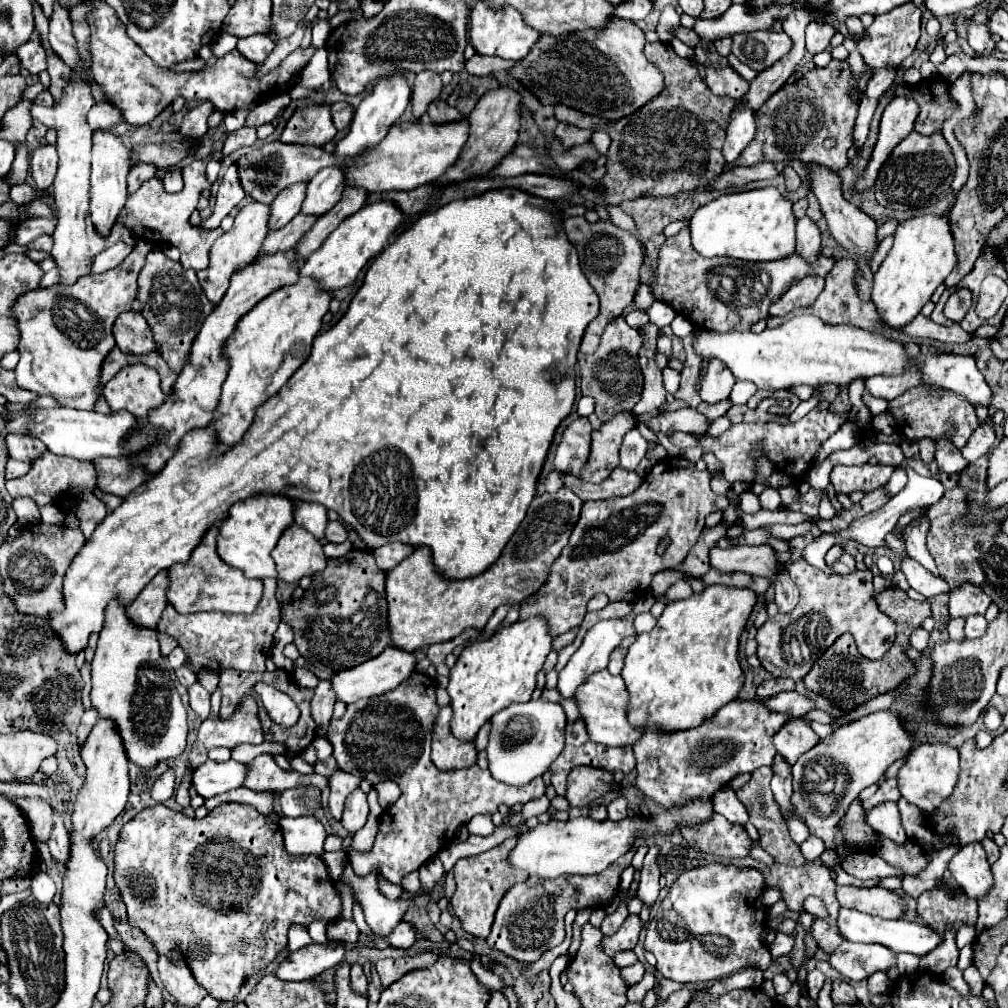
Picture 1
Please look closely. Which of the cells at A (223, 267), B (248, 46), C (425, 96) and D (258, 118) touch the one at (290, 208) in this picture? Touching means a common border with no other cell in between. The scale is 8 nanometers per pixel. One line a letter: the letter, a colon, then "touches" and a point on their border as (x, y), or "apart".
A: touches (268, 218)
B: apart
C: apart
D: apart

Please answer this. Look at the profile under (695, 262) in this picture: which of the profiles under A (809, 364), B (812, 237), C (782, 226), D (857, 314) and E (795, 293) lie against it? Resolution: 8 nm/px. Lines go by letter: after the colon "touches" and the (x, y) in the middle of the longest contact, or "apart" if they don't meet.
A: touches (720, 331)
B: touches (806, 259)
C: touches (731, 256)
D: touches (830, 269)
E: touches (791, 286)

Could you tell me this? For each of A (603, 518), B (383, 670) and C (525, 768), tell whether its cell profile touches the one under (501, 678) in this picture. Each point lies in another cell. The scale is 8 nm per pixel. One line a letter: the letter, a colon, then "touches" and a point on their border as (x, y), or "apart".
A: touches (543, 619)
B: apart
C: touches (508, 705)

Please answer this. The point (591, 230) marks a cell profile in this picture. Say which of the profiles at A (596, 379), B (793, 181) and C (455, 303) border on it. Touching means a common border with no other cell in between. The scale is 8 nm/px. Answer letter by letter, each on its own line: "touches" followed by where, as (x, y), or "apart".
A: touches (599, 338)
B: apart
C: touches (590, 286)

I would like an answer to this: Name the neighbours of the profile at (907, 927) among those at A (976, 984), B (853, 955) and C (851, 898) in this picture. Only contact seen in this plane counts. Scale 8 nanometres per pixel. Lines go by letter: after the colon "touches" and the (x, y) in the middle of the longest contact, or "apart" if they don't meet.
A: apart
B: touches (871, 943)
C: touches (870, 914)

